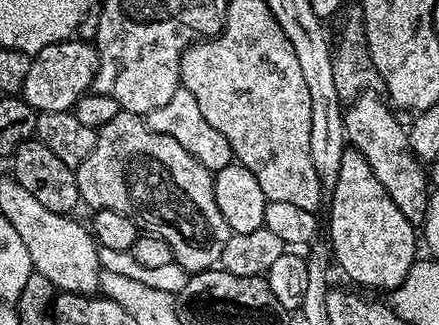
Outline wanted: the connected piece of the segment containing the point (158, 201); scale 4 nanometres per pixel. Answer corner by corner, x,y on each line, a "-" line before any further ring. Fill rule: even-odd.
120,112
115,114
115,118
111,118
111,122
107,122
107,126
97,129
95,150
91,150
87,158
83,158
75,171
82,205
90,204
90,209
93,210
115,210
119,214
130,216
138,229
153,233
167,242
173,251
175,263
192,274
207,272
220,261
223,246
227,246
227,238
231,233
215,198
214,173
196,162
181,164
169,172
169,156
185,155
183,146
175,138
149,128
146,117
137,116
134,112

